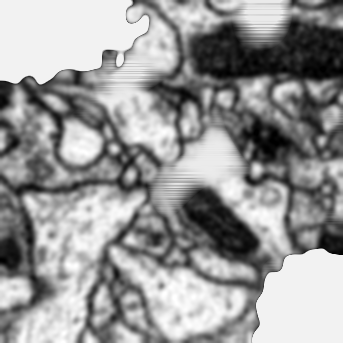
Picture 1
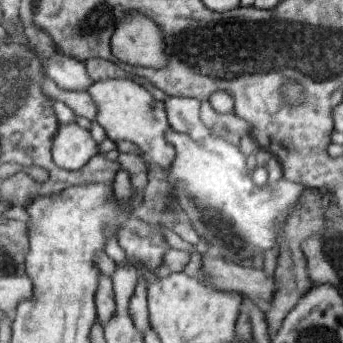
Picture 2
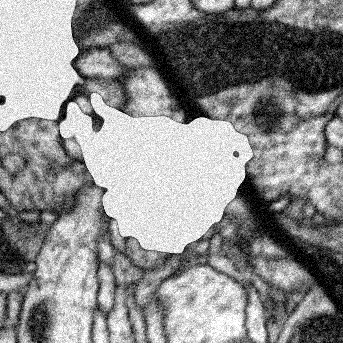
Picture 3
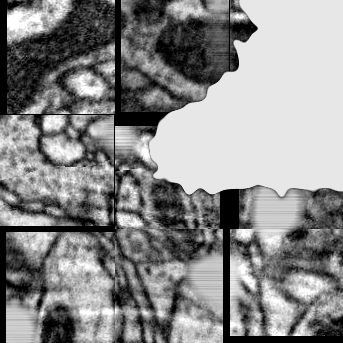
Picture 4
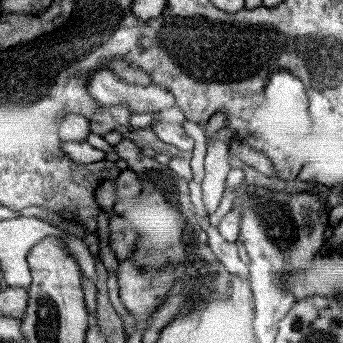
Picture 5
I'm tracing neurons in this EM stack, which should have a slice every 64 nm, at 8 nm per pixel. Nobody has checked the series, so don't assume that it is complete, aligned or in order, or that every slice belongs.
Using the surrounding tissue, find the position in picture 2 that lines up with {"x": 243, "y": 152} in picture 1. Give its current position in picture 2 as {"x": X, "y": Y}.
{"x": 249, "y": 153}

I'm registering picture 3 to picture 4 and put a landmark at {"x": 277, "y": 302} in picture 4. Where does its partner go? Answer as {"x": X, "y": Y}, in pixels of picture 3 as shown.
{"x": 276, "y": 291}

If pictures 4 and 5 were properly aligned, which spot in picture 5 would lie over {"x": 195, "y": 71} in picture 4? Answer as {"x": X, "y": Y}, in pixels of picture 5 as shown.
{"x": 197, "y": 70}

